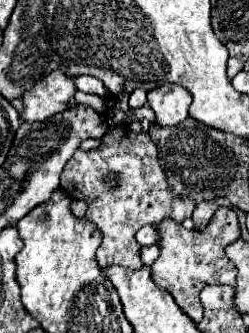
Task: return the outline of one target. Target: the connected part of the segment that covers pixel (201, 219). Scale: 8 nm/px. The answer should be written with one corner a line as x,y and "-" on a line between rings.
209,200
209,202
201,202
201,204
197,204
197,208
195,208
195,212
193,212
193,222
195,222
195,228
197,230
201,230
201,228
205,228
207,224
209,224
209,220
211,220
211,216
215,214
215,210
219,208
219,204
217,202
213,202
213,200

